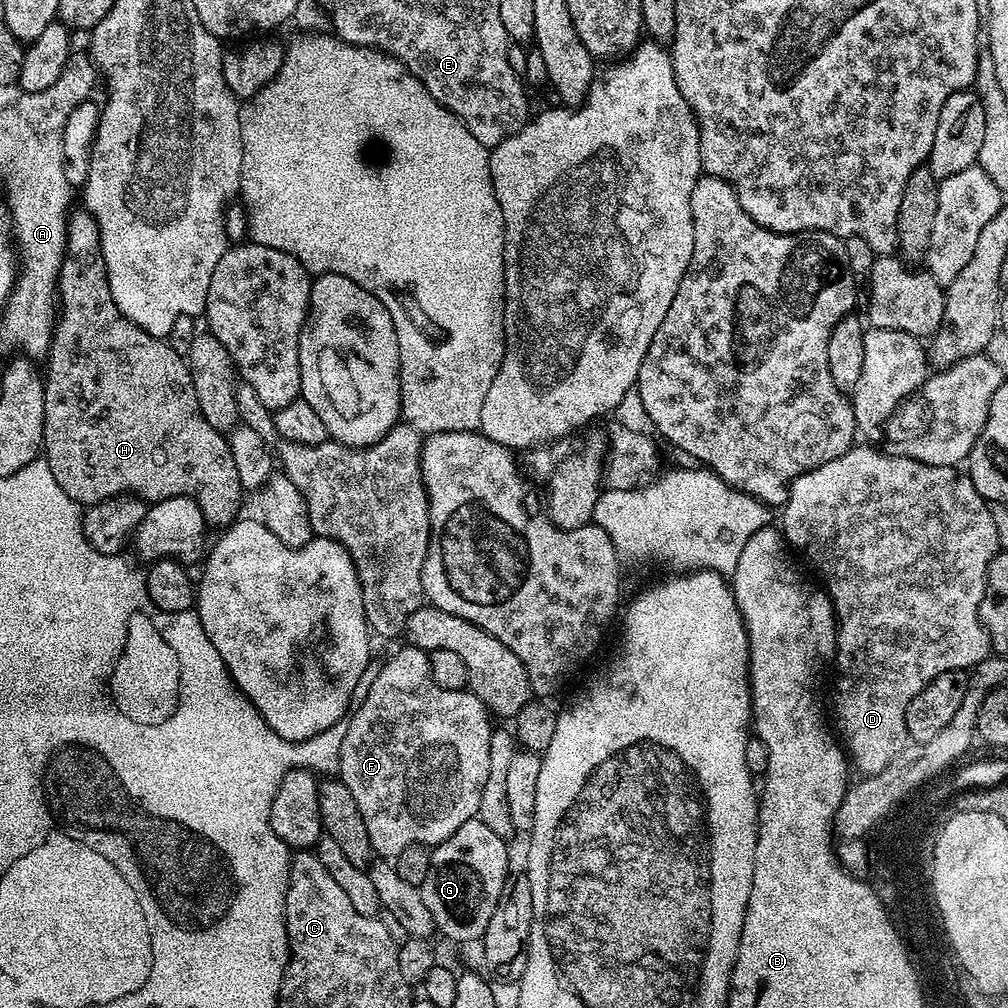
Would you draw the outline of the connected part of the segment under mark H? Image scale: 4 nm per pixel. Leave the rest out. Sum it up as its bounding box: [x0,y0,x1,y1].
[43,210,242,526]

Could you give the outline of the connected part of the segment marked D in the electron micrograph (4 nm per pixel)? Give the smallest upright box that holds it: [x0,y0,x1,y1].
[779,446,1001,774]

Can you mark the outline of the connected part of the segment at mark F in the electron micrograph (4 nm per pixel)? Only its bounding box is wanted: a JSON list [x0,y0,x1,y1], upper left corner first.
[338,646,494,858]

